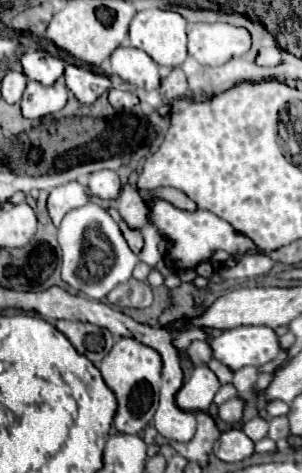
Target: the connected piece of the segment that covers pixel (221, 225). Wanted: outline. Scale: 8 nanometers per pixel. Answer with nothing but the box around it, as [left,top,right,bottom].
[150,200,260,270]

